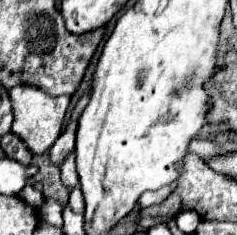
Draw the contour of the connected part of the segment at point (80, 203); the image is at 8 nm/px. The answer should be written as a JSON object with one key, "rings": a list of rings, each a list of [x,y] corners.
{"rings":[[[74,187],[70,191],[70,203],[68,203],[76,213],[84,213],[84,195],[80,191],[80,187]]]}

